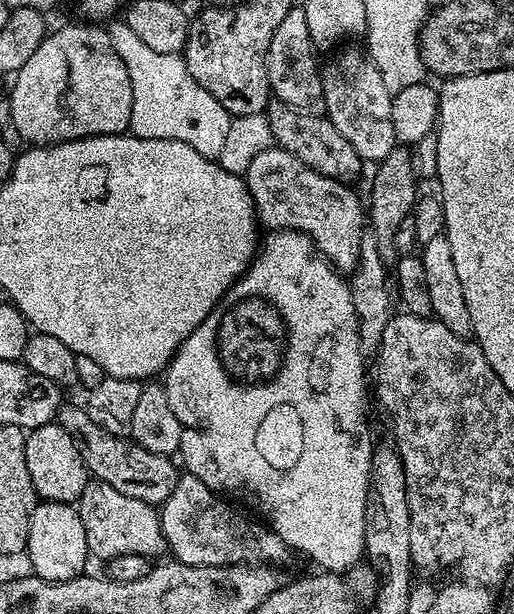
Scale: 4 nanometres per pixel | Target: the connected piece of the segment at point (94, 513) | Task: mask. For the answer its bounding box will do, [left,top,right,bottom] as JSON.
[78,481,166,561]

